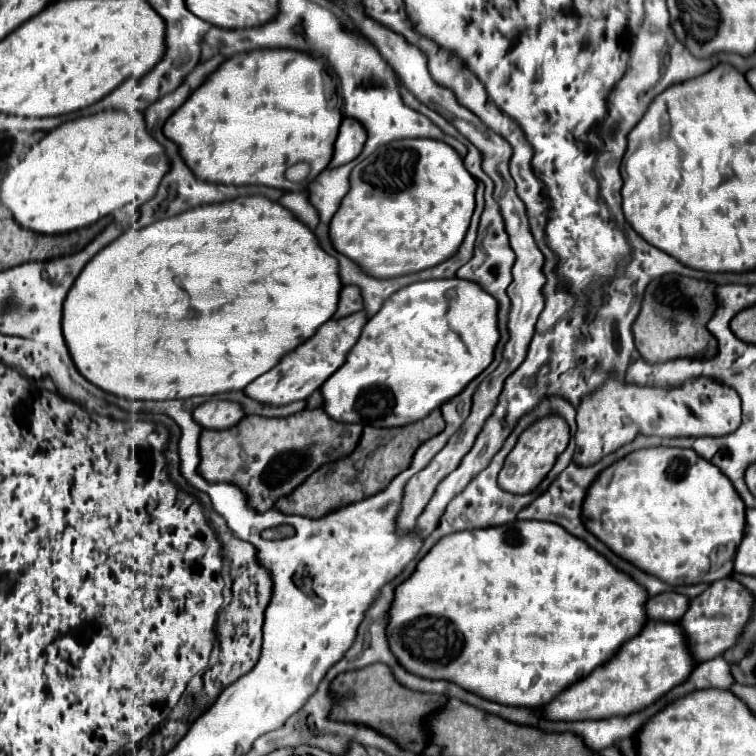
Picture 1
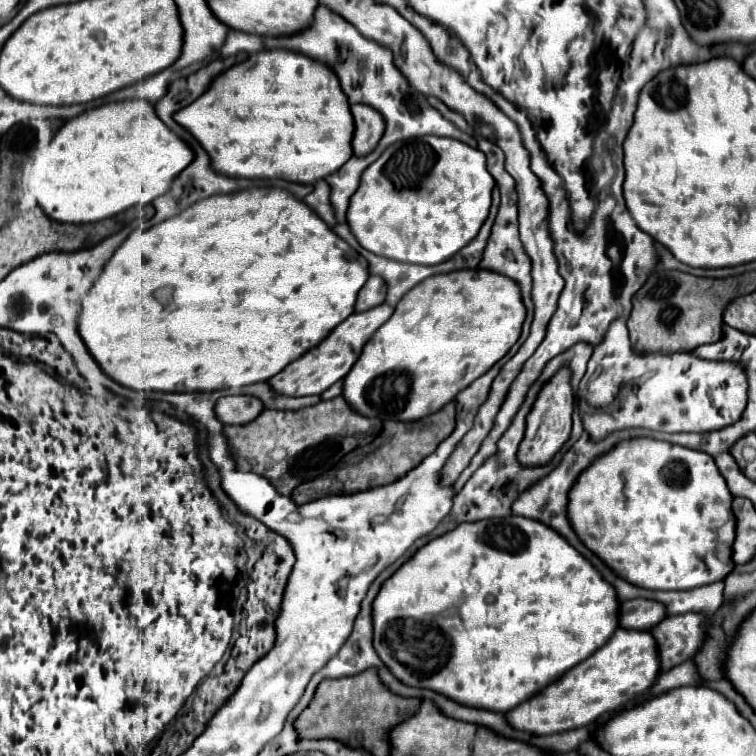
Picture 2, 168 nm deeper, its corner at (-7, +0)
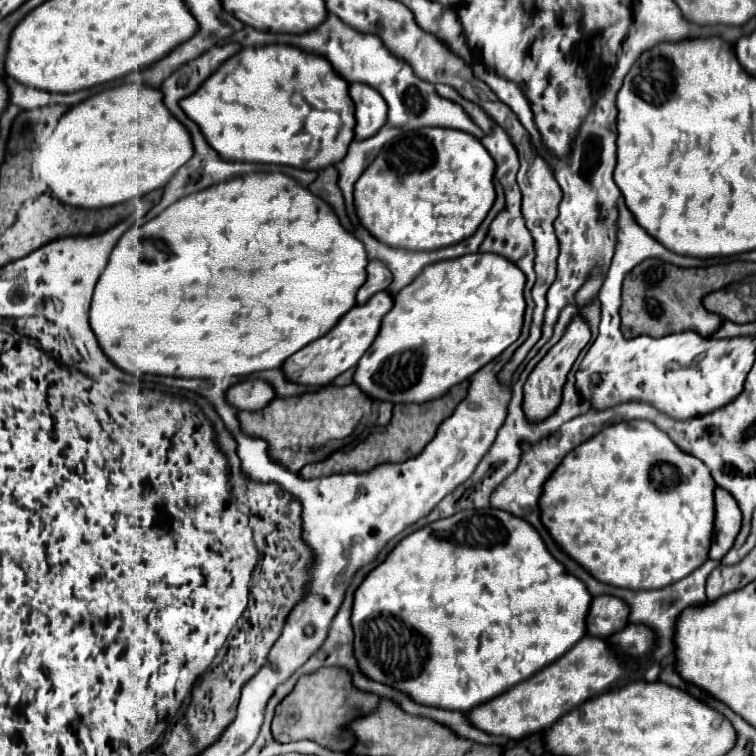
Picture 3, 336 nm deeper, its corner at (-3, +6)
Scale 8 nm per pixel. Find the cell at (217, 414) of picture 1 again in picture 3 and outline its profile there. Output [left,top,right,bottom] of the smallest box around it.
[227,379,275,411]

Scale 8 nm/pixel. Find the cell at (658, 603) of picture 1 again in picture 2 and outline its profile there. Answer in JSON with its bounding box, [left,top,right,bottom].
[621,599,667,629]

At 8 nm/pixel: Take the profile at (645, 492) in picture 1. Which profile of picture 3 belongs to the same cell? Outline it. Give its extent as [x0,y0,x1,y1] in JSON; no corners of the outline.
[539,419,713,589]

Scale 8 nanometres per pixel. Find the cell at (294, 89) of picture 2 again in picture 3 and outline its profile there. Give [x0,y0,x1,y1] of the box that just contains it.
[179,45,355,171]

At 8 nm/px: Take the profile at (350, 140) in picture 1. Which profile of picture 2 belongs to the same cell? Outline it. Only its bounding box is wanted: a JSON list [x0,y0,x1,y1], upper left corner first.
[351,105,385,157]

